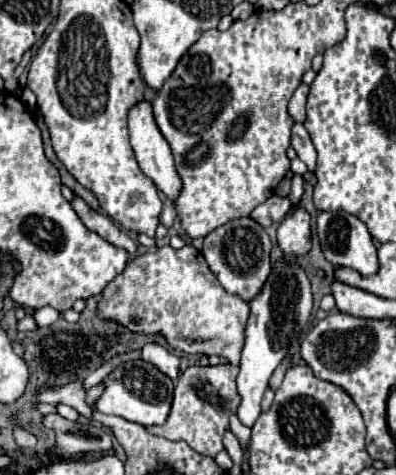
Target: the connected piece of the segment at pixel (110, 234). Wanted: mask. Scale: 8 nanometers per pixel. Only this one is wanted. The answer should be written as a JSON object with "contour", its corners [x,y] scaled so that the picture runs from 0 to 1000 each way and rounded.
{"contour":[[[197,411],[182,419],[182,440],[197,448],[197,457],[207,461],[207,469],[212,469],[227,486],[247,491],[253,499],[263,499],[263,503],[278,507],[283,516],[313,520],[328,537],[343,533],[343,512],[338,512],[318,491],[308,491],[308,486],[288,474],[288,465],[273,461],[273,453],[258,453],[258,448],[247,448],[247,444],[227,440],[227,436],[217,432],[217,423],[202,419]]]}

